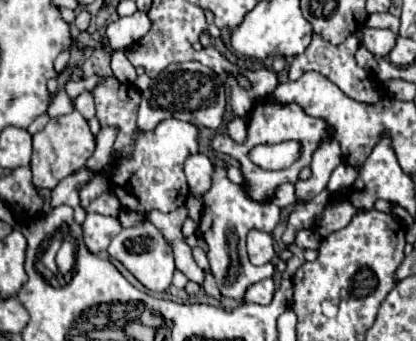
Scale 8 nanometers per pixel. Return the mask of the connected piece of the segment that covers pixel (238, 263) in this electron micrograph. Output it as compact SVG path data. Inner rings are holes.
M224 166L214 168L212 188L202 196L202 204L204 204L204 214L202 214L200 228L202 228L204 240L210 248L208 250L208 260L210 260L212 274L218 282L220 292L226 298L244 302L244 292L250 284L254 284L262 278L270 278L274 274L272 264L264 264L260 268L250 264L248 254L246 254L246 234L252 228L274 230L274 226L280 222L280 208L274 202L256 202L256 200L252 200L242 186L228 180ZM204 218L212 218L210 226L206 226L206 228L204 228Z

